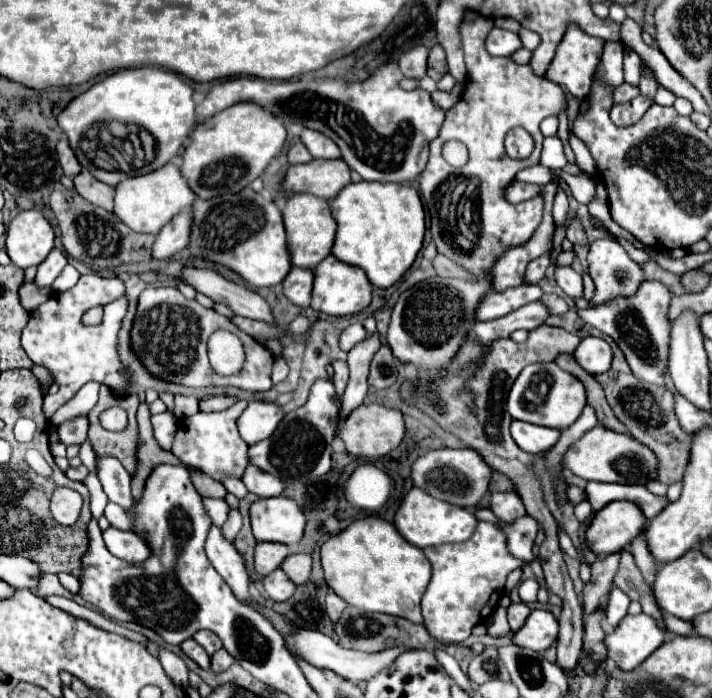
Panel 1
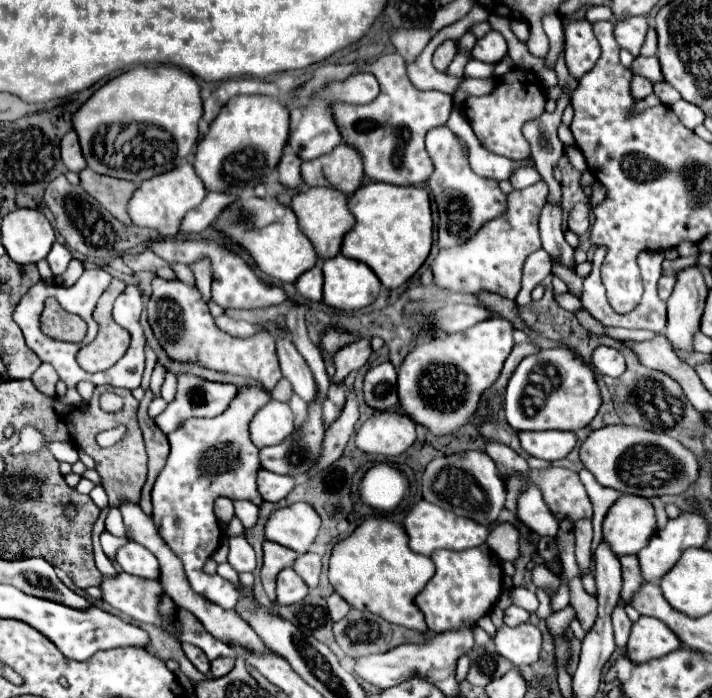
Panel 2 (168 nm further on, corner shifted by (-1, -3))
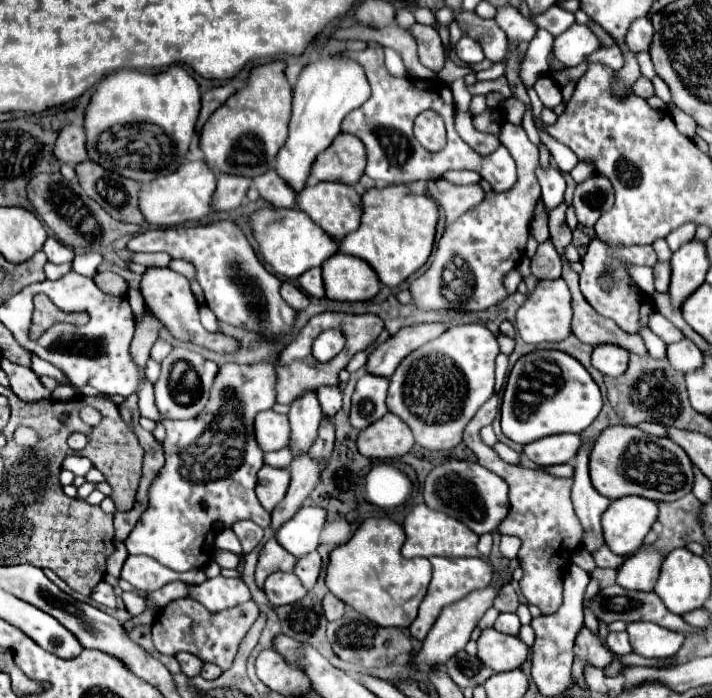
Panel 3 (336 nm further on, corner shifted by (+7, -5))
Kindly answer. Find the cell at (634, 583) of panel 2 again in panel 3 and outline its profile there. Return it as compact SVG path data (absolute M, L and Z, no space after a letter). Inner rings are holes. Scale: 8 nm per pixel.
M602 546L602 548L600 548L596 554L592 554L592 556L594 556L594 560L596 560L596 566L600 566L600 568L614 568L614 570L618 570L618 568L622 566L622 562L624 562L624 558L612 554L612 552L608 550L608 546Z

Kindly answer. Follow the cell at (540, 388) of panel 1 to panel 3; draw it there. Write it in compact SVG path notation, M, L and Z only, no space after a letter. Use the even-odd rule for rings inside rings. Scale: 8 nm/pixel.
M534 350L522 356L508 376L500 426L510 440L524 446L552 434L580 434L596 420L600 408L600 388L576 358L560 350Z

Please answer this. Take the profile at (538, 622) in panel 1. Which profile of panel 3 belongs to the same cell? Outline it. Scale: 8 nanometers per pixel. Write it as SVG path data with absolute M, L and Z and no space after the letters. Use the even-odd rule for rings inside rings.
M494 628L482 630L478 638L478 658L494 672L508 672L520 668L528 658L530 648L510 634L502 634Z

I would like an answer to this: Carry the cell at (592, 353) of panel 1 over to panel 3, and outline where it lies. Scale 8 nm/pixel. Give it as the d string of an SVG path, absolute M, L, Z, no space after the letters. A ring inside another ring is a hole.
M600 344L592 352L592 366L604 376L620 376L628 366L628 352L614 344Z

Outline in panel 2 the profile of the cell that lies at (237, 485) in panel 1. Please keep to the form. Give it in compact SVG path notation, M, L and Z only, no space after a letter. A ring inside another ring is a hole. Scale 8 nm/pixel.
M246 500L234 502L234 508L236 508L236 516L240 518L242 526L246 530L252 530L256 526L256 522L258 522L258 508L252 502L246 502Z

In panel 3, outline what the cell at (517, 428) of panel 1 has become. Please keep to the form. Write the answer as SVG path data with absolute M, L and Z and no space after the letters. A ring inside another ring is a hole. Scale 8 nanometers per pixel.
M558 434L552 438L540 438L524 446L524 454L538 466L566 464L580 448L580 438L576 434Z

